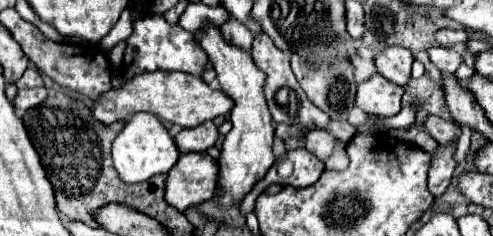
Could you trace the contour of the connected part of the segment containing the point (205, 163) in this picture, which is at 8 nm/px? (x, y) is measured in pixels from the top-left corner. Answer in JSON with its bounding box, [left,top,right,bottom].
[164,153,218,211]

